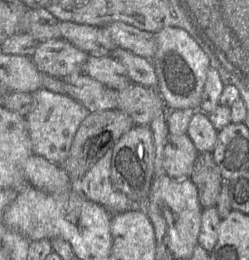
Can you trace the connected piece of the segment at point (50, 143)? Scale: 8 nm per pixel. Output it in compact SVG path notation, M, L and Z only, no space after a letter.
M40 88L32 95L32 109L25 116L25 120L33 154L61 166L68 158L72 141L80 124L88 114L87 110L66 94L54 93Z

